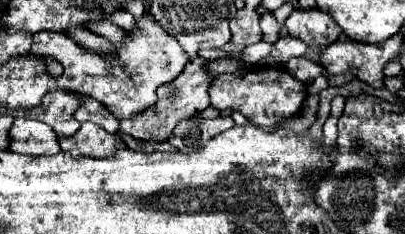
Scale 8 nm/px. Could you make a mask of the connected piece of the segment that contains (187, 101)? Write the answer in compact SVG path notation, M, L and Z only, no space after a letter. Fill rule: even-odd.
M190 58L186 68L182 70L182 74L176 80L158 88L158 102L152 108L136 114L130 120L120 120L120 132L126 132L144 142L166 142L170 132L174 130L174 126L180 120L186 120L190 116L194 116L196 112L202 112L204 108L208 108L210 106L208 86L210 86L212 78L202 70L204 62L206 62L204 58Z

